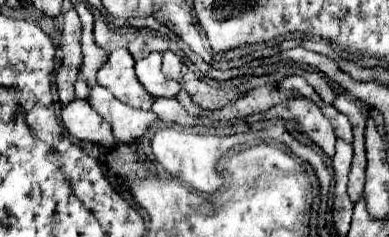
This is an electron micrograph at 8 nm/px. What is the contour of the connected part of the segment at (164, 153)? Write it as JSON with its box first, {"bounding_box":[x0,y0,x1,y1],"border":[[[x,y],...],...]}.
{"bounding_box":[152,126,240,192],"border":[[[160,126],[152,136],[152,154],[174,178],[180,178],[198,192],[216,192],[222,186],[222,178],[216,172],[218,158],[232,146],[240,144],[240,136],[218,136],[218,134],[194,134],[176,126]]]}

